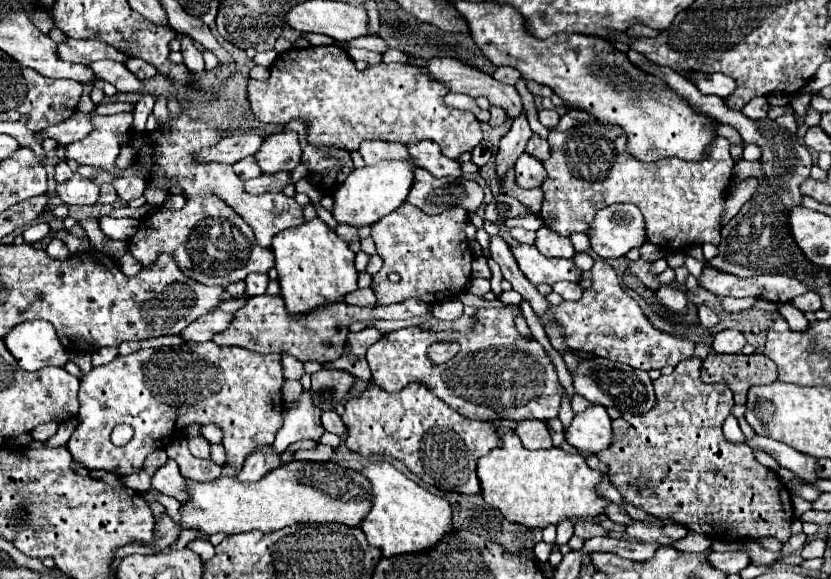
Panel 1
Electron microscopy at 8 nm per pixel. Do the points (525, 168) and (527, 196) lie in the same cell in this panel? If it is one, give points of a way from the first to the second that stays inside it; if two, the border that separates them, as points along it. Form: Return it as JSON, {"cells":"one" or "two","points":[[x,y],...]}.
{"cells":"two","points":[[513,168],[515,171],[516,185],[518,185],[518,187],[522,187],[522,189],[533,189],[536,187],[541,187]]}

